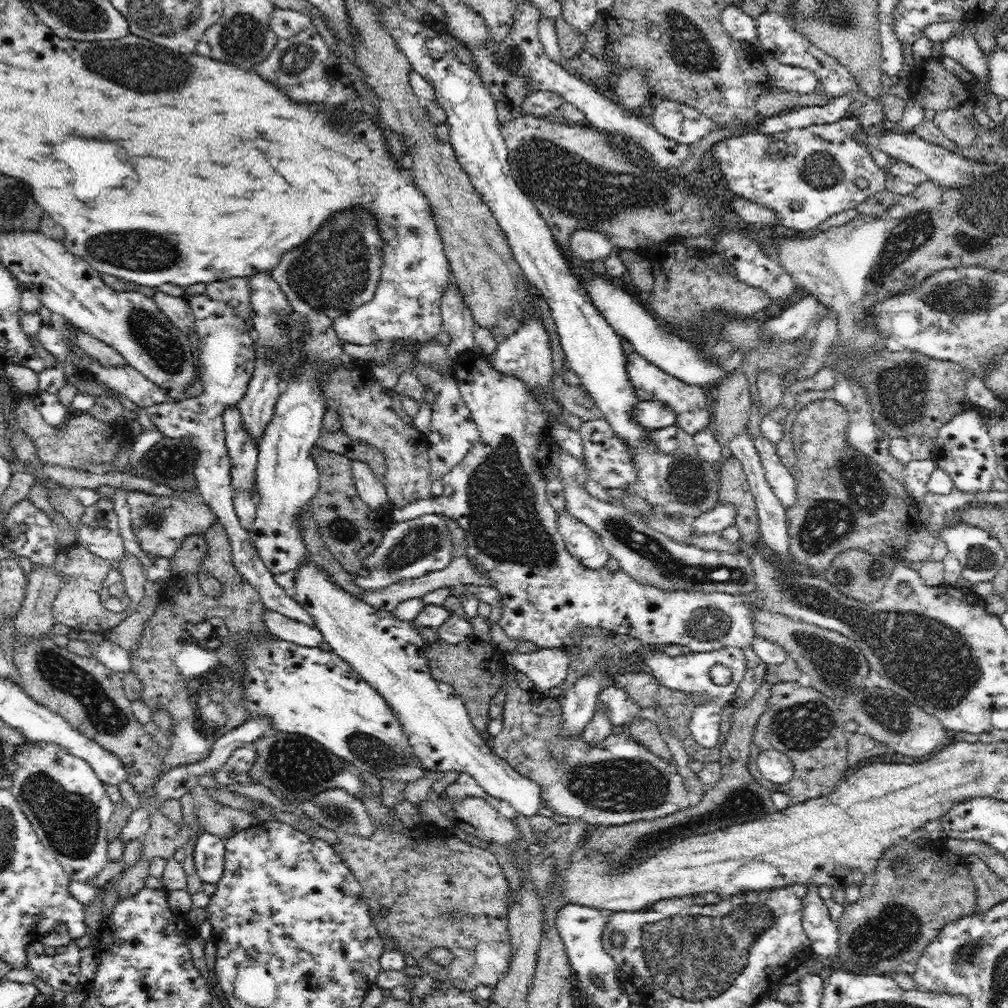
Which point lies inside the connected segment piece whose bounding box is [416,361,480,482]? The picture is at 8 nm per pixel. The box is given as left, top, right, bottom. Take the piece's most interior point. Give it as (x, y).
(453, 432)

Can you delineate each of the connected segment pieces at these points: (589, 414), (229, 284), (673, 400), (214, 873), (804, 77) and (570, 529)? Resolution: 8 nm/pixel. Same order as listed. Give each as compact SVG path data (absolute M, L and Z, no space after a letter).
M554 372L550 389L552 389L552 395L554 395L554 397L556 397L556 401L558 401L563 406L563 410L567 415L575 414L576 416L579 416L582 423L603 418L603 414L596 406L592 395L590 395L590 393L583 385L579 385L576 388L569 386L566 382L563 381L562 375Z
M232 277L223 281L206 283L206 290L203 293L214 301L228 304L236 311L236 315L240 315L244 319L244 323L251 325L254 331L253 323L251 323L251 315L254 314L254 310L252 309L250 292L250 279L248 277Z
M635 351L627 356L626 371L628 371L628 377L632 381L632 388L637 398L640 401L661 402L666 408L671 408L675 412L675 425L678 428L684 429L693 436L696 432L712 426L711 407L706 404L707 400L702 387L680 381Z
M208 832L198 835L194 849L196 873L202 882L217 883L226 863L226 847L220 837Z
M772 56L764 58L762 65L768 73L771 86L798 93L809 93L818 89L818 77L808 68L785 65Z
M567 508L557 513L557 523L565 547L572 556L580 559L588 568L599 569L606 566L609 552L598 533L582 523L578 517L572 516Z

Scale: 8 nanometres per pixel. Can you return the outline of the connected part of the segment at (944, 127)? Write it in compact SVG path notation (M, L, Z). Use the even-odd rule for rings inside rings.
M946 108L935 112L934 124L943 132L943 135L960 148L974 144L976 132L970 119L959 110Z

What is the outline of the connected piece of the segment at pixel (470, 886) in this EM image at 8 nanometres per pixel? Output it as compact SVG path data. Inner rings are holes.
M396 816L391 821L390 827L380 827L375 825L375 832L372 833L372 836L368 838L361 837L360 835L346 834L340 838L340 843L333 846L334 851L342 858L342 861L348 866L352 871L352 874L360 882L360 887L362 887L362 897L368 903L368 908L370 909L370 917L372 918L372 923L376 926L378 933L384 940L389 938L392 942L395 943L395 948L402 951L402 953L410 953L416 958L418 966L422 968L422 971L425 972L426 976L432 978L433 980L438 981L452 981L456 987L462 990L471 990L478 985L490 986L490 988L496 988L496 984L502 980L504 974L510 966L510 961L512 958L512 945L511 936L508 931L508 912L509 912L509 903L510 903L510 885L508 885L507 876L497 862L497 858L492 852L488 850L483 850L482 848L477 848L468 845L462 841L460 838L456 838L456 847L453 849L450 846L446 848L420 848L420 844L404 844L402 836L408 836L410 830L404 828L404 824ZM388 908L388 916L382 916L380 914L381 909ZM444 947L447 948L452 953L452 962L442 967L438 963L434 963L428 954L430 950L434 948Z

